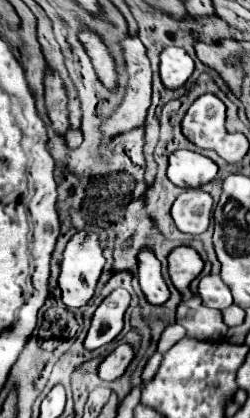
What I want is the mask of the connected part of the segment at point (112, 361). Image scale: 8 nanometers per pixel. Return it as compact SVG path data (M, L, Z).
M127 343L117 345L101 361L101 365L99 365L99 377L103 381L115 381L115 379L119 379L125 373L125 369L129 367L129 363L133 361L133 357L135 357L135 353L133 353L133 347L131 345L127 345Z

